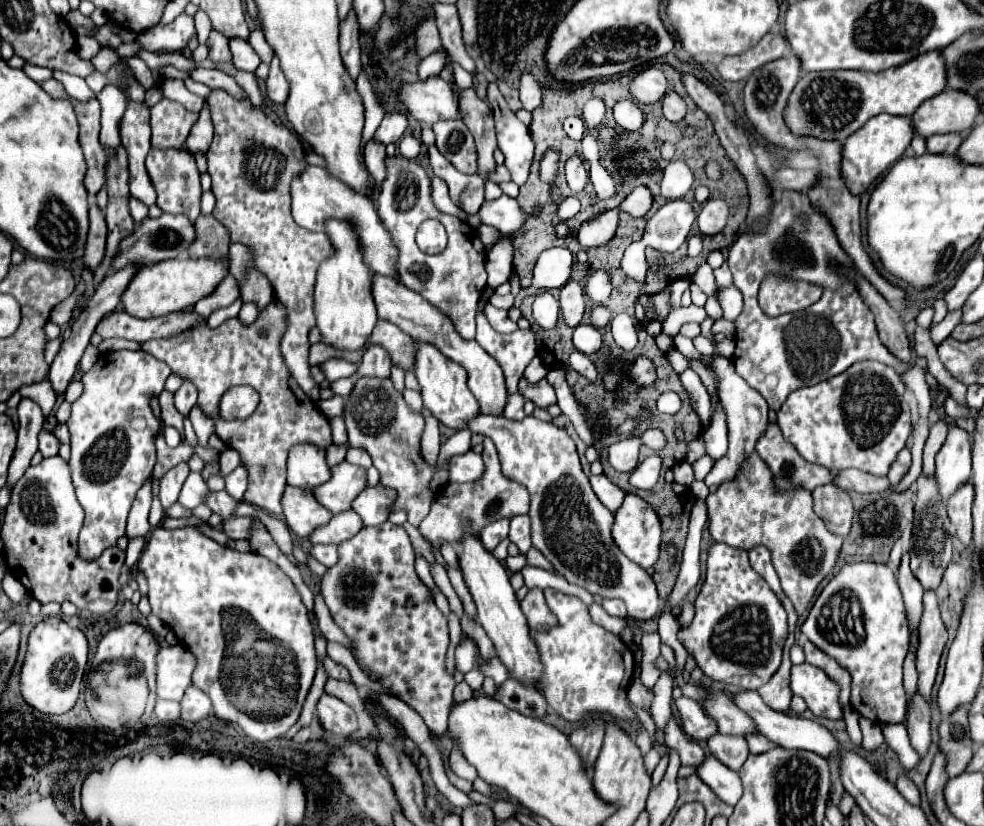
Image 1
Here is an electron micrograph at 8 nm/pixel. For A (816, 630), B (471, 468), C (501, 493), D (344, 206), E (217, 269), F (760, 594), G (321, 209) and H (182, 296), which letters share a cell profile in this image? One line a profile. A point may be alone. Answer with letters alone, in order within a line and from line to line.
A
B
C
D G
E H
F

